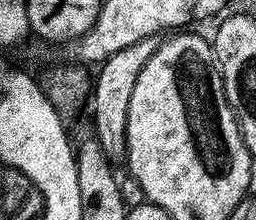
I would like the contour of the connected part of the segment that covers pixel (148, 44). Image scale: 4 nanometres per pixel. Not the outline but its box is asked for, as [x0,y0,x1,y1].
[92,37,159,164]

